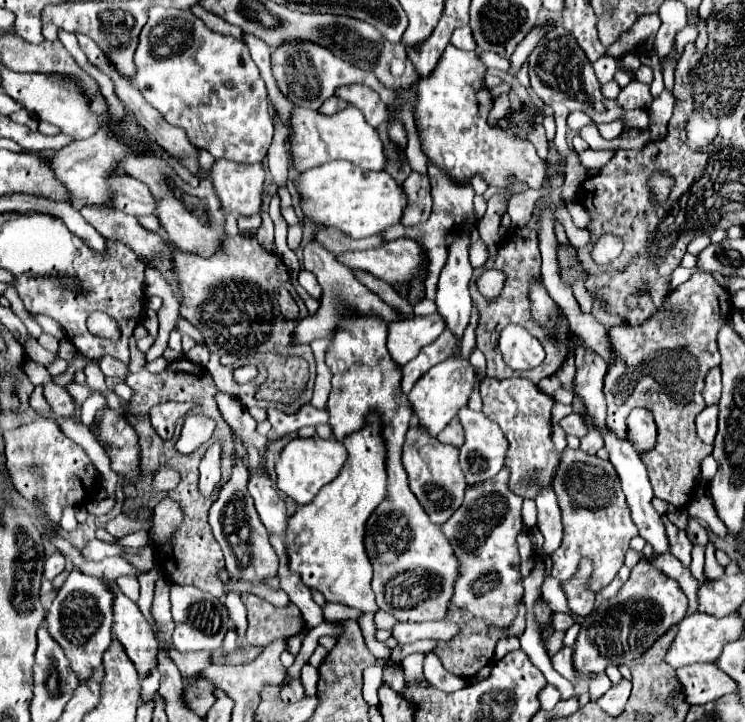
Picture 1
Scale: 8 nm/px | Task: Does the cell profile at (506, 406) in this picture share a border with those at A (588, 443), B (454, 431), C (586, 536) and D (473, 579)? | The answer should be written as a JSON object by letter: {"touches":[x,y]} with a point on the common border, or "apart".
{"A":"apart","B":"apart","C":{"touches":[556,470]},"D":{"touches":[509,487]}}

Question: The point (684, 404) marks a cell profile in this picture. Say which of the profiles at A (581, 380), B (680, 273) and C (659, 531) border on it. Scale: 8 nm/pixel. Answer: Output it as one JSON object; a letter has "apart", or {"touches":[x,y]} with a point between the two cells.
{"A":{"touches":[604,396]},"B":{"touches":[686,280]},"C":{"touches":[648,473]}}

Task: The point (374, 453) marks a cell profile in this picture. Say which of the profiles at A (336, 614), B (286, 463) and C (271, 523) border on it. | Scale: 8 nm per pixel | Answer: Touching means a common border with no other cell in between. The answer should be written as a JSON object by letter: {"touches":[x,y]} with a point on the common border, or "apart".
{"A":{"touches":[345,605]},"B":{"touches":[331,481]},"C":{"touches":[286,525]}}

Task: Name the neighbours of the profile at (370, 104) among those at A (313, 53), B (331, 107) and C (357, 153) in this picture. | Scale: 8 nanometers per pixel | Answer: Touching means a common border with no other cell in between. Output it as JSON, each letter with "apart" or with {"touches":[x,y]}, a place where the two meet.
{"A":{"touches":[367,86]},"B":{"touches":[342,99]},"C":{"touches":[362,115]}}

